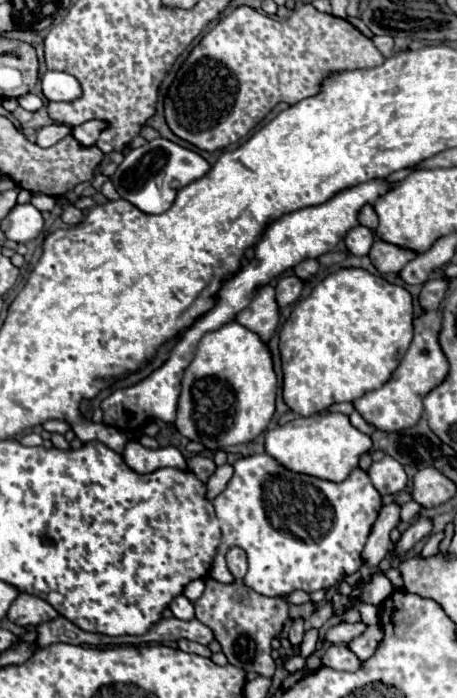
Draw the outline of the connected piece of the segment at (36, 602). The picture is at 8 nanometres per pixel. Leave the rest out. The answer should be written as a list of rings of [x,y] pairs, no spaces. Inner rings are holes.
[[[21,593],[9,607],[7,611],[7,619],[13,621],[15,625],[39,625],[45,621],[55,619],[59,613],[41,597],[29,595],[29,593]]]

